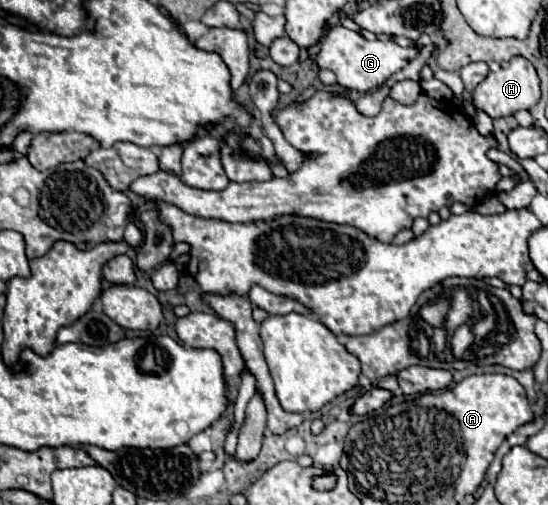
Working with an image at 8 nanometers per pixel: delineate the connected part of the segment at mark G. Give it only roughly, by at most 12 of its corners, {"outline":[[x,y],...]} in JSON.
{"outline":[[334,26],[318,66],[340,86],[368,92],[402,70],[423,46],[364,40]]}

